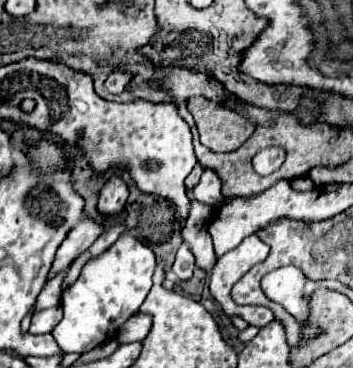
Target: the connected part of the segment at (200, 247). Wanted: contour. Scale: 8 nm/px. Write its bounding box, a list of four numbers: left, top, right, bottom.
[181,203,216,273]

